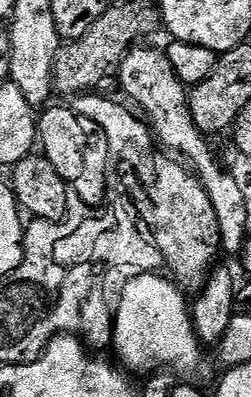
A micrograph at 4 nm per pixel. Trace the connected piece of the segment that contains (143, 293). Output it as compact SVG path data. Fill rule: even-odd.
M158 273L129 279L120 292L112 347L126 368L141 375L170 368L179 378L192 379L202 367L204 347L193 329L187 298L169 278Z

